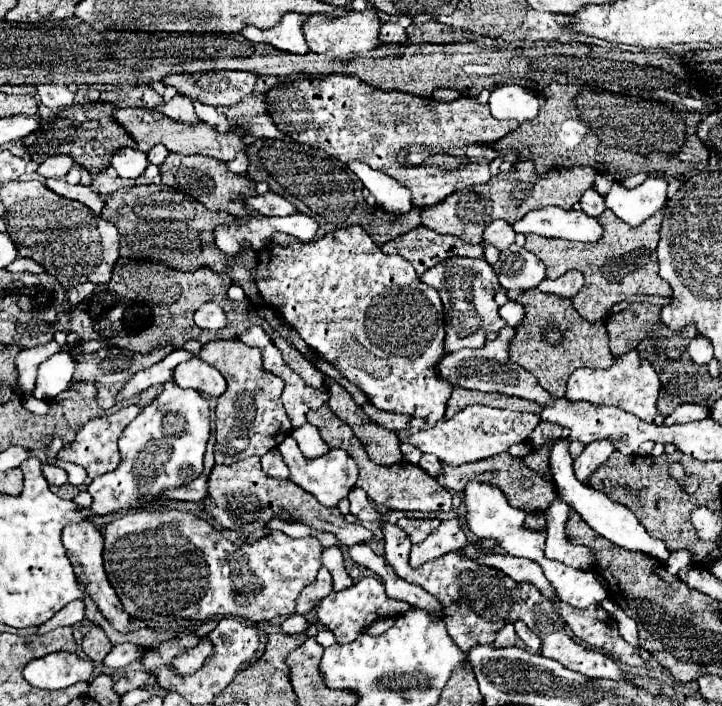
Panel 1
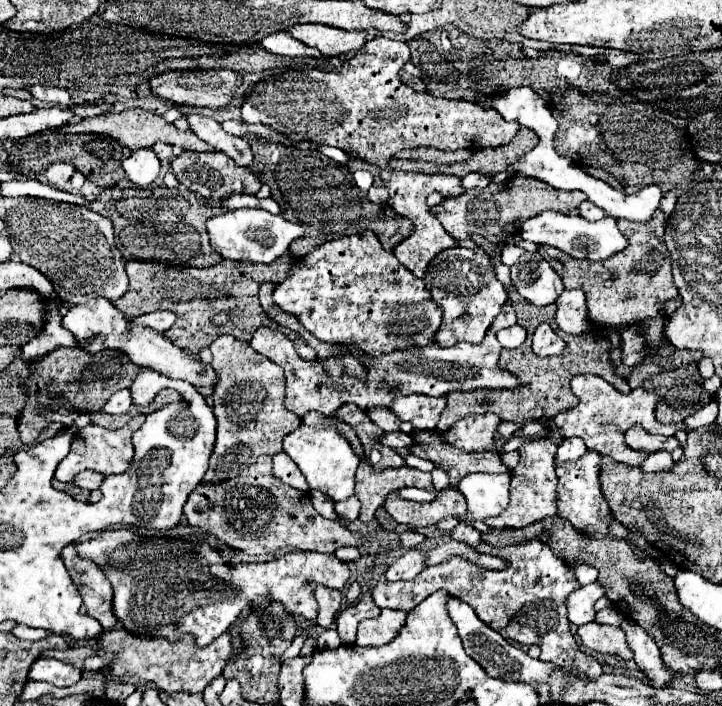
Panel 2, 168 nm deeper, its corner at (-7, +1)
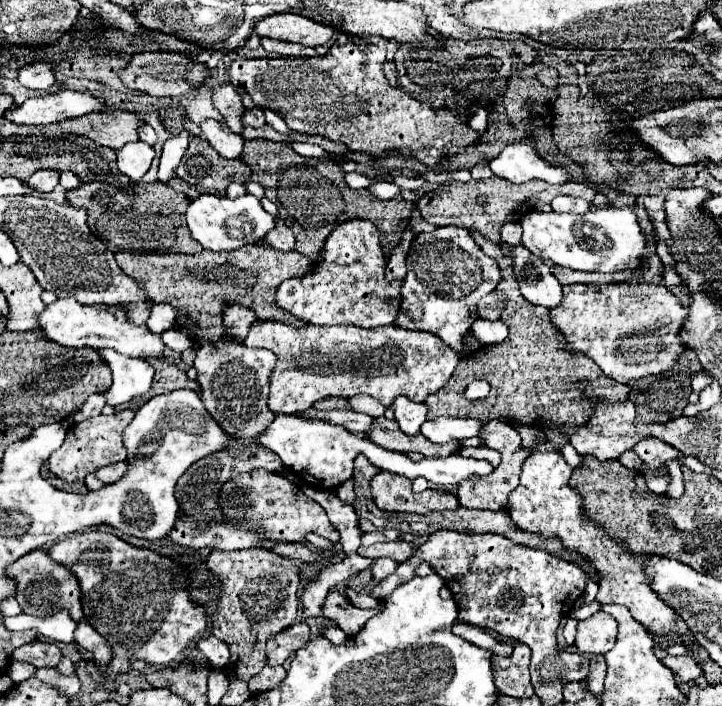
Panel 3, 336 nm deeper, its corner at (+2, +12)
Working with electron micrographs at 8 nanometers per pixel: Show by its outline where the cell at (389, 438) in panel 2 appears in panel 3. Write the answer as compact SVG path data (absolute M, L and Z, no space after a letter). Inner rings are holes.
M307 410L307 412L301 412L299 416L303 418L319 418L319 420L327 420L331 424L339 424L343 428L347 428L349 432L353 434L365 434L369 428L371 428L371 422L373 418L367 416L367 414L359 414L359 412L353 412L353 410L331 410L331 412L319 412L319 410Z

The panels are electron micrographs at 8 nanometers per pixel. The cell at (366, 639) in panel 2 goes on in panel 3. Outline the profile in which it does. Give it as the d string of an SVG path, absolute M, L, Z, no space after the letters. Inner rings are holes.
M337 590L329 592L325 606L323 606L323 616L333 620L347 636L355 636L355 632L359 632L365 626L365 622L377 612L379 610L359 610L351 606L345 594Z

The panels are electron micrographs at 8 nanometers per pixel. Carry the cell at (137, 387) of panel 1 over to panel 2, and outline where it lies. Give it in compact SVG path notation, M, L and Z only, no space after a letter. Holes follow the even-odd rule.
M120 389L108 399L108 403L104 405L102 411L106 411L106 413L126 413L130 409L130 405L132 405L132 393L128 389Z

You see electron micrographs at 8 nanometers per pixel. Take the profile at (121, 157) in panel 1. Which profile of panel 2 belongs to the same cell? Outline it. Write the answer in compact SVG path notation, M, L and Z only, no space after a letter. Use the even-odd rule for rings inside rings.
M138 149L122 163L126 177L142 187L148 187L160 173L160 161L152 149Z

